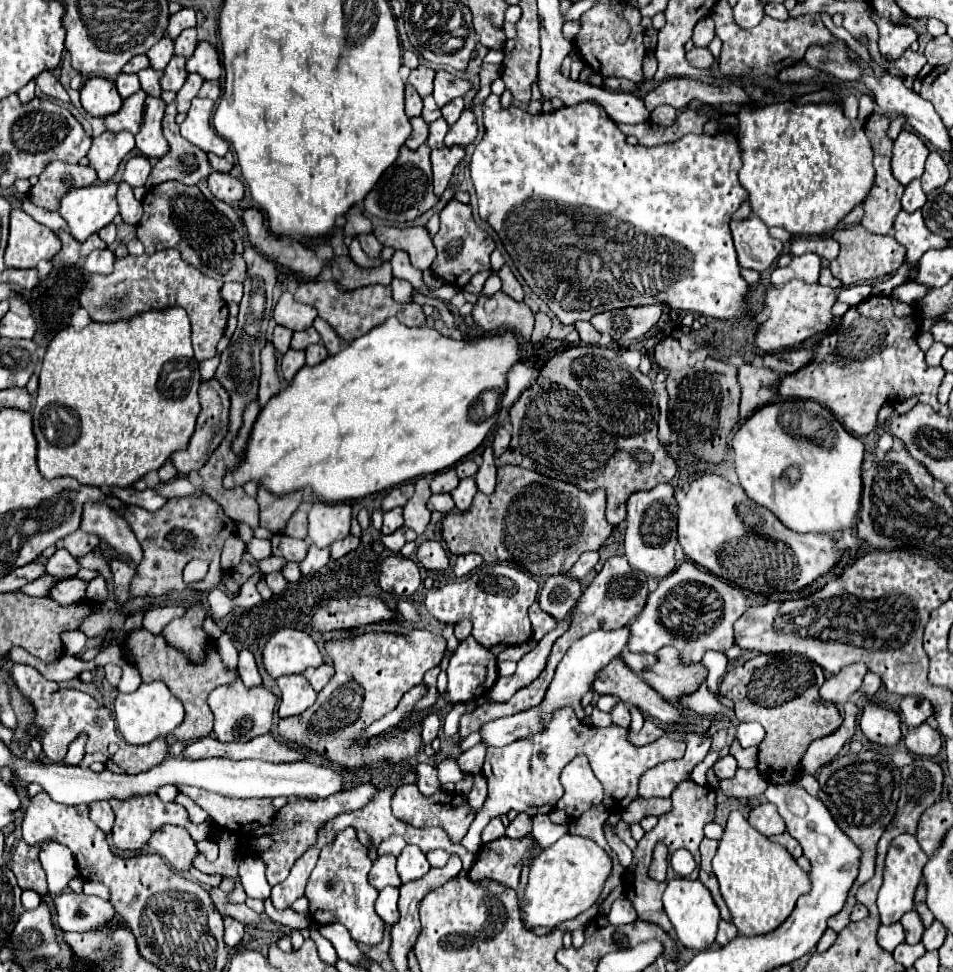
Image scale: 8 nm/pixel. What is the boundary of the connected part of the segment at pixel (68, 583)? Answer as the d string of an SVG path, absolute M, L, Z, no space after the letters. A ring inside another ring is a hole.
M80 578L64 580L64 582L58 582L54 586L54 590L50 592L50 598L54 598L62 606L68 606L68 604L74 604L74 602L82 602L86 586L88 586L88 582L80 580Z

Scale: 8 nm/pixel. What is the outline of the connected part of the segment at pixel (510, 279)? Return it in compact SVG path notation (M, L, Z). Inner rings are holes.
M506 264L498 270L498 276L500 276L500 280L502 280L502 290L504 290L510 298L514 298L514 300L524 300L524 290L522 290L520 282L514 278L512 270L510 270Z

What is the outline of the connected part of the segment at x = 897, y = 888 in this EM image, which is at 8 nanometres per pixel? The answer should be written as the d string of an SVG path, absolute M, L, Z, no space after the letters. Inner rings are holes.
M900 834L894 838L894 842L888 848L886 854L886 868L884 868L884 884L878 892L878 910L880 910L880 922L882 924L894 924L898 922L906 912L914 908L914 892L922 878L922 868L928 862L928 856L922 854L922 848L918 846L916 836L912 834Z

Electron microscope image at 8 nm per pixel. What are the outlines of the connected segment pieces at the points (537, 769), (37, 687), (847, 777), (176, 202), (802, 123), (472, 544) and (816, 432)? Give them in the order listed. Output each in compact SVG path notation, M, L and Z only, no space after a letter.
M572 708L554 710L552 718L544 726L542 732L530 734L526 738L518 738L508 746L490 748L486 752L486 762L482 766L482 774L488 780L488 798L484 806L476 812L476 818L462 840L462 846L470 852L478 852L482 842L480 834L484 826L494 816L504 816L510 810L524 812L530 818L536 814L550 814L556 808L556 802L562 798L560 772L562 768L578 754L586 754L590 766L598 780L604 786L604 804L610 812L620 814L626 806L638 798L638 780L648 770L666 760L682 758L686 744L682 740L672 740L668 736L658 738L658 742L646 746L632 746L626 740L626 730L620 726L596 728L582 724Z
M18 664L18 676L12 674L16 680L20 692L34 704L36 708L36 724L32 726L32 738L40 738L44 746L44 754L50 762L60 764L64 762L64 756L68 752L68 746L80 736L86 734L86 754L102 752L106 758L110 758L116 766L120 766L126 774L142 774L144 770L150 770L150 766L158 766L168 758L168 742L166 738L158 738L158 742L150 742L146 746L134 746L128 744L116 730L114 714L98 704L92 696L78 692L78 690L60 690L56 682L46 680L38 670L32 666Z
M870 748L860 754L844 754L836 760L832 760L828 766L824 766L818 774L820 790L818 798L826 804L836 824L854 840L854 844L862 850L860 858L860 874L856 878L856 884L850 890L850 896L846 900L846 906L840 914L832 916L827 922L827 927L839 933L850 922L850 910L856 904L854 894L860 884L868 882L874 876L874 858L876 858L876 844L880 836L884 834L886 826L892 822L896 814L896 802L900 796L900 770L890 762L888 754L882 748Z
M162 182L150 188L142 200L144 218L136 226L136 234L146 246L146 254L164 248L178 248L182 260L196 266L202 274L222 282L244 282L246 262L242 258L244 242L234 224L218 212L198 190L180 182Z
M772 104L756 110L744 108L738 114L738 144L742 146L740 184L748 192L752 212L766 226L780 226L798 236L822 236L858 206L874 184L872 146L864 134L864 124L848 120L838 104Z
M498 466L498 484L492 494L476 492L466 512L444 516L442 540L450 554L476 552L488 564L508 562L546 578L560 572L566 574L582 552L602 548L612 534L604 508L604 490L584 492L570 482L552 480L520 466Z
M788 398L774 404L758 408L750 418L746 418L740 428L734 432L730 442L734 468L740 480L740 486L750 500L766 506L776 518L794 532L838 532L854 524L860 494L862 494L862 456L864 444L848 434L842 424L818 402Z

